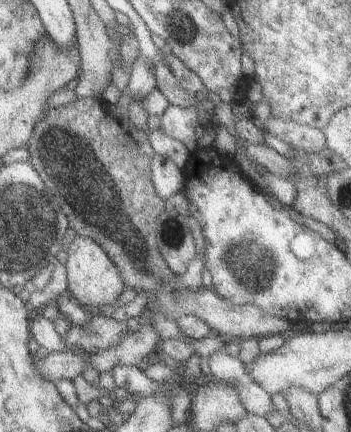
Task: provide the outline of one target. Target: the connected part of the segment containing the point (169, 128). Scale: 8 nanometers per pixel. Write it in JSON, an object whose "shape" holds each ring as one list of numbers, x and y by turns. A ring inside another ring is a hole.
{"shape":[[168,104,168,107,159,115,160,133,177,139,183,143,189,153,196,148,194,129,198,125,196,106,178,107]]}

